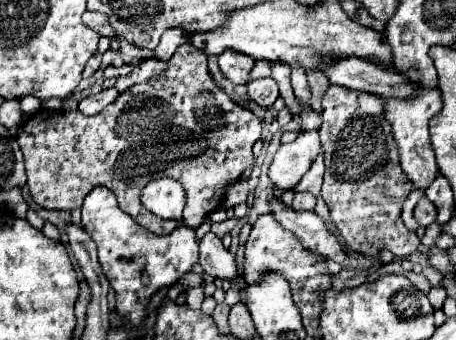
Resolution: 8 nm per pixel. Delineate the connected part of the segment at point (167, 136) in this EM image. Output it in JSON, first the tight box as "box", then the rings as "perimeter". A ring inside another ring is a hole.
{"box":[18,43,262,235],"perimeter":[[[184,43],[184,45],[180,45],[180,47],[176,49],[176,53],[174,53],[168,62],[168,68],[163,75],[156,77],[156,79],[150,79],[148,83],[144,83],[144,93],[138,93],[136,103],[132,103],[132,105],[136,105],[136,109],[130,109],[130,107],[124,109],[124,105],[128,105],[128,101],[132,101],[134,95],[136,95],[136,93],[124,91],[112,105],[108,105],[106,109],[102,109],[98,115],[92,115],[92,117],[82,115],[80,111],[48,111],[48,109],[40,109],[40,111],[32,113],[30,117],[26,117],[24,125],[18,129],[18,145],[20,145],[20,149],[22,149],[24,156],[27,185],[28,189],[30,189],[30,195],[32,195],[32,199],[34,199],[40,207],[44,207],[44,209],[58,209],[58,211],[60,211],[60,209],[78,209],[78,207],[82,207],[84,197],[86,197],[94,187],[106,185],[106,187],[110,187],[110,189],[114,191],[114,195],[118,197],[120,209],[126,211],[130,217],[134,217],[134,221],[136,221],[138,225],[142,225],[144,229],[148,229],[148,231],[152,231],[152,233],[156,233],[156,235],[168,235],[168,233],[172,233],[172,231],[178,227],[178,221],[166,221],[166,219],[156,217],[154,213],[146,213],[146,209],[140,205],[140,189],[142,189],[148,181],[152,181],[154,177],[180,177],[180,179],[182,179],[182,185],[184,185],[184,189],[186,189],[186,207],[184,207],[184,213],[182,213],[182,223],[188,225],[190,229],[198,229],[198,225],[200,225],[212,211],[216,211],[216,209],[222,205],[222,201],[224,201],[224,185],[228,185],[228,181],[236,181],[236,177],[240,177],[248,165],[252,165],[252,161],[254,161],[254,157],[252,157],[252,147],[254,147],[254,143],[260,139],[262,121],[260,121],[254,113],[250,113],[248,109],[244,109],[244,107],[240,107],[238,103],[234,103],[234,101],[214,83],[214,79],[212,79],[212,75],[210,75],[210,71],[208,71],[208,55],[202,53],[200,49],[192,47],[190,43]],[[46,137],[48,137],[48,151],[50,151],[48,155],[50,155],[50,157],[44,157],[46,153],[42,153],[42,149],[46,149],[46,143],[42,145],[40,139],[46,139]]]}

